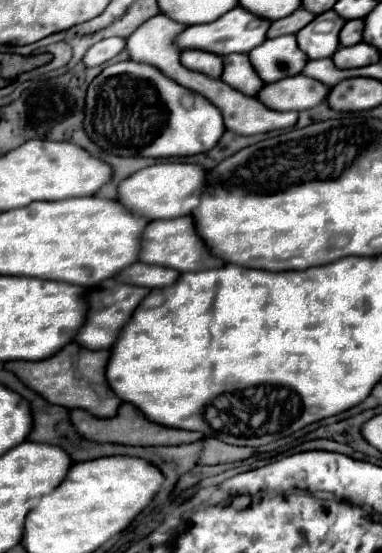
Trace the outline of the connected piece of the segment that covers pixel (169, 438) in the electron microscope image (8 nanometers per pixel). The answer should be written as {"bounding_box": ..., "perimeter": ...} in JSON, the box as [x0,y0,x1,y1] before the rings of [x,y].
{"bounding_box":[70,403,204,447],"perimeter":[[[122,403],[118,413],[114,417],[110,417],[110,419],[94,419],[86,411],[70,411],[70,423],[78,431],[78,435],[82,435],[88,441],[96,441],[96,443],[118,443],[118,445],[142,445],[142,447],[148,447],[148,445],[194,443],[194,441],[200,441],[204,437],[202,433],[194,433],[194,431],[184,431],[184,429],[172,429],[172,427],[156,425],[156,423],[148,421],[130,403]]]}

